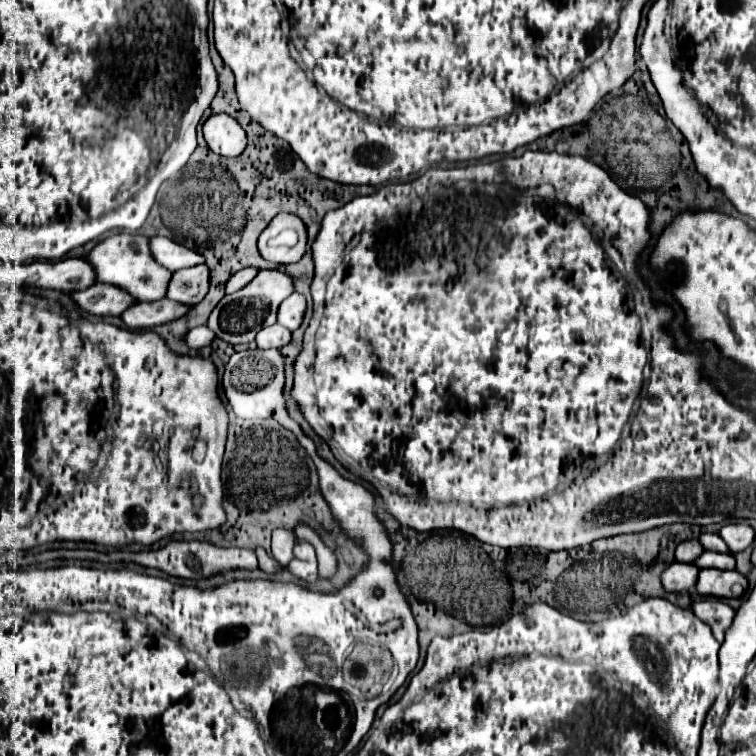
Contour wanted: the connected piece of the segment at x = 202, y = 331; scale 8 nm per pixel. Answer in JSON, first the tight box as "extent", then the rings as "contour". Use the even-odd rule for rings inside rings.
{"extent":[184,326,214,348],"contour":[[[206,326],[190,328],[190,330],[184,334],[184,344],[186,344],[188,348],[204,348],[204,346],[208,346],[212,340],[214,340],[214,332],[210,332],[210,328],[206,328]]]}

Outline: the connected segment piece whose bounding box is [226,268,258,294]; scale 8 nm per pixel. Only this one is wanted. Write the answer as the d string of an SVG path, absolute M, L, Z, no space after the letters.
M244 268L240 272L236 272L228 282L226 282L226 294L232 294L236 290L240 290L242 286L246 286L254 276L258 274L256 268Z

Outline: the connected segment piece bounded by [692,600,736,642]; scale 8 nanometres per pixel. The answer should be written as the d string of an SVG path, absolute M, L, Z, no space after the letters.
M700 600L700 602L694 602L692 610L694 610L694 614L702 622L706 622L712 628L714 638L718 642L724 642L724 634L732 626L732 620L734 620L736 612L728 604L724 604L720 600Z

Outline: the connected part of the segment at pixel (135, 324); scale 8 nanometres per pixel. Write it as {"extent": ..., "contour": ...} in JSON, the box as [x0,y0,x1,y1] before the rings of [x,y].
{"extent":[120,300,190,330],"contour":[[[156,300],[156,302],[142,302],[142,304],[132,304],[126,308],[120,318],[122,322],[132,328],[132,330],[142,330],[142,328],[154,328],[158,324],[176,320],[178,316],[184,316],[190,308],[184,304],[178,304],[174,300]]]}

